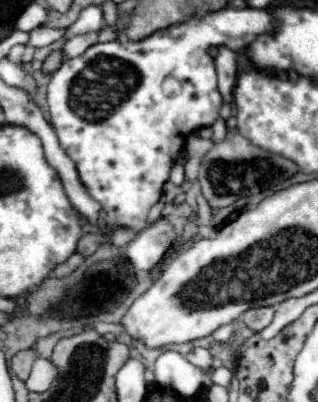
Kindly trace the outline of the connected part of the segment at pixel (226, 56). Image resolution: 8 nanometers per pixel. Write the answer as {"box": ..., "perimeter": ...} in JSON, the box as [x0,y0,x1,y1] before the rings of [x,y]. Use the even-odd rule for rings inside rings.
{"box":[216,46,238,102],"perimeter":[[[222,46],[216,58],[216,72],[218,72],[218,90],[224,102],[232,102],[232,88],[236,84],[236,74],[238,74],[236,52]]]}

